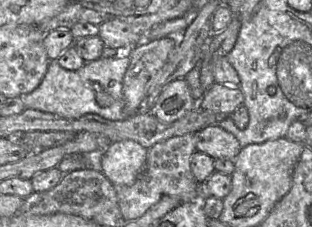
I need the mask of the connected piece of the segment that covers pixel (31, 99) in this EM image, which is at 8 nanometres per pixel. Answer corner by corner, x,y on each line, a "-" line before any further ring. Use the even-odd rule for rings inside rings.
104,46
101,58
85,62
78,70
70,71
62,68
57,60
50,60
47,72
40,85
28,94
19,96
26,109
36,109
42,112
52,113
65,119
79,118
86,114
99,115
107,120
121,121
125,118
124,106
125,100
122,93
123,79
129,66
130,49
118,52
116,49
-
105,91
113,98
113,103
108,107
101,107
96,100
96,92

